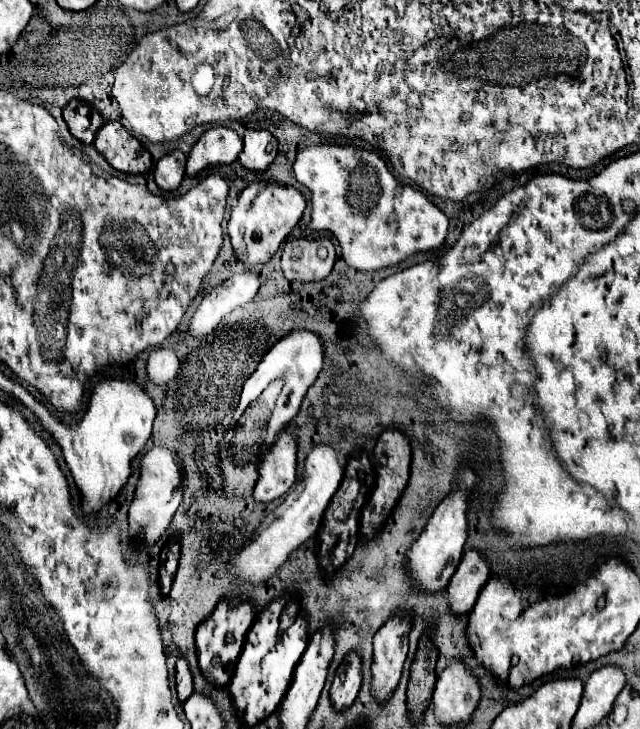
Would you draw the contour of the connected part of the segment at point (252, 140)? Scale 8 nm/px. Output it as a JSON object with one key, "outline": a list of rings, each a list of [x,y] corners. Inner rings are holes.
{"outline":[[[248,130],[244,134],[244,148],[238,156],[244,168],[264,170],[278,154],[276,138],[266,130]]]}

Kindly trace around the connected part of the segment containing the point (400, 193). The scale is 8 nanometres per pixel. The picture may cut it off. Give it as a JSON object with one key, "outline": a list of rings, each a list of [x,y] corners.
{"outline":[[[314,144],[296,154],[294,174],[312,192],[312,230],[332,232],[342,246],[342,258],[356,270],[398,264],[414,252],[438,248],[446,238],[446,214],[418,188],[400,184],[374,150]]]}

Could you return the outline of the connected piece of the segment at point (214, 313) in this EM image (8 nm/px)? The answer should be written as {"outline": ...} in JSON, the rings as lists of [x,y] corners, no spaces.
{"outline":[[[246,270],[246,272],[230,276],[228,280],[220,282],[218,286],[214,286],[212,292],[204,296],[204,300],[200,302],[196,314],[190,322],[188,330],[192,332],[192,336],[200,338],[200,336],[206,336],[208,332],[212,332],[226,314],[230,314],[234,308],[250,302],[256,296],[260,284],[262,284],[260,274]]]}

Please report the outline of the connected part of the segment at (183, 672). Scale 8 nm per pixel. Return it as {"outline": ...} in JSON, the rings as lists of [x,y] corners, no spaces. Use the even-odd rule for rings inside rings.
{"outline":[[[180,656],[176,662],[176,692],[178,692],[180,702],[188,700],[190,694],[194,692],[194,682],[192,682],[192,674],[190,674],[186,656]]]}

